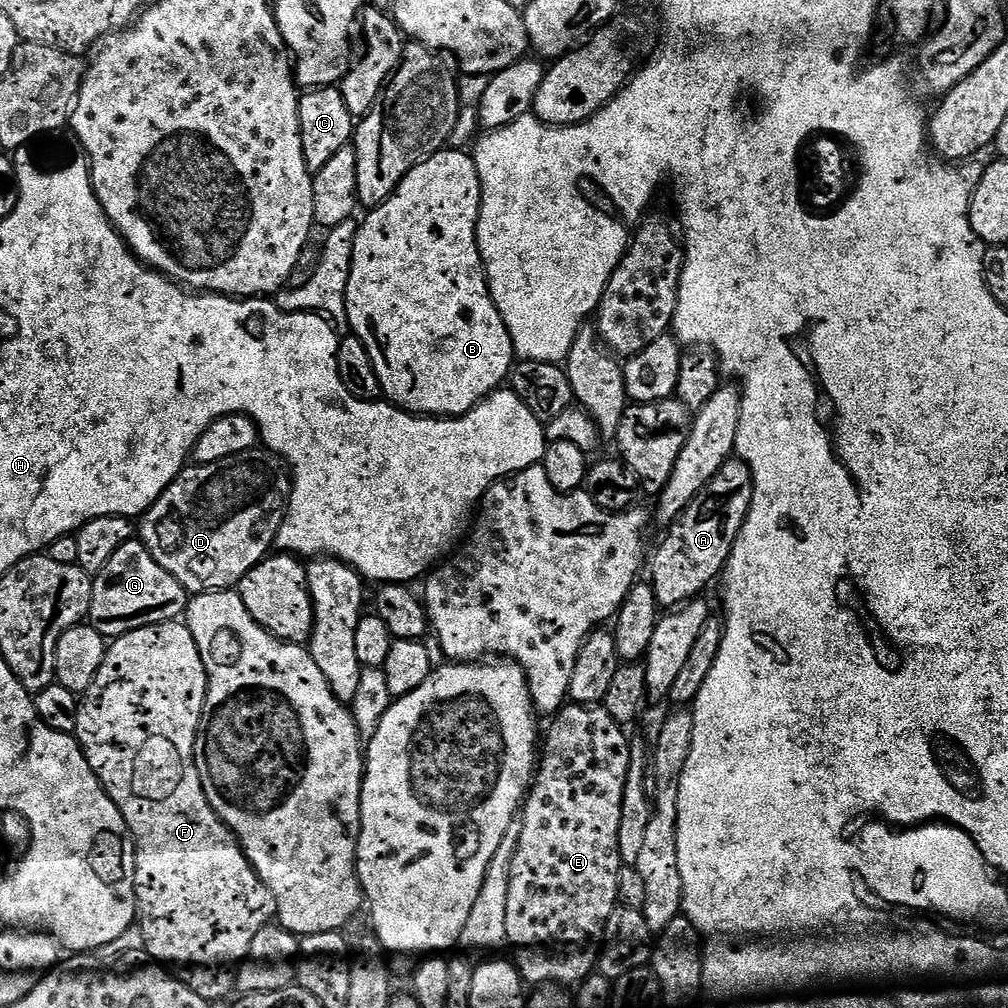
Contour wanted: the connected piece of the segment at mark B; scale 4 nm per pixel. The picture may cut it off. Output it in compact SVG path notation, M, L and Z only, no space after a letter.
M435 152L429 160L423 160L392 192L392 197L384 204L367 213L368 217L360 220L360 228L354 238L354 258L350 266L350 282L346 286L346 314L351 335L357 336L366 346L370 358L374 362L374 370L382 382L384 396L391 403L413 413L429 418L451 418L464 416L475 404L491 396L501 387L500 384L509 379L517 359L510 334L506 330L506 322L502 322L502 314L492 301L488 289L488 277L484 275L484 264L480 261L480 251L476 241L476 223L480 217L480 179L476 169L476 161L464 152Z

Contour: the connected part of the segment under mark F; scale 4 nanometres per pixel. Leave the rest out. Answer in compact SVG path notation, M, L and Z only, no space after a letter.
M167 620L165 624L142 626L124 636L115 637L108 644L108 652L104 655L104 661L94 682L82 694L78 710L78 726L74 735L80 741L80 749L84 751L86 762L90 762L90 770L94 770L106 794L118 806L122 818L126 818L128 828L132 832L132 839L136 842L136 915L138 927L144 935L143 951L149 952L152 955L149 957L153 961L175 970L179 979L189 984L203 1000L215 1002L222 999L228 991L233 991L234 969L241 962L247 961L250 942L254 942L254 934L258 934L258 930L273 923L276 916L276 903L270 890L262 882L262 878L252 869L252 863L241 850L235 834L222 823L219 814L212 809L206 798L206 790L202 790L202 778L198 774L196 765L196 735L200 729L200 719L204 713L207 693L208 672L204 668L200 651L190 634L187 623L180 620Z

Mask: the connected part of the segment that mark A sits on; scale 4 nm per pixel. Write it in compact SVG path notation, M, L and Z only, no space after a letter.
M738 458L728 460L667 529L656 553L651 553L650 583L661 606L679 606L697 599L712 579L719 577L732 553L752 505L752 471Z

